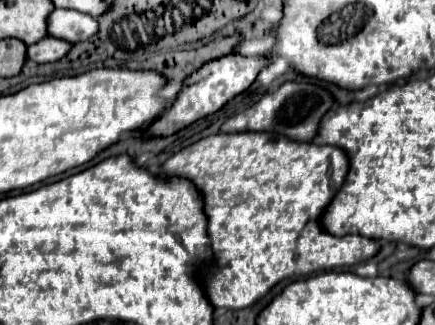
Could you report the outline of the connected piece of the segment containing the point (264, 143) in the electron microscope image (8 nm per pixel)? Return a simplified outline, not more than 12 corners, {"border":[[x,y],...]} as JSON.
{"border":[[209,135],[159,177],[201,189],[213,309],[379,251],[321,213],[337,147]]}

